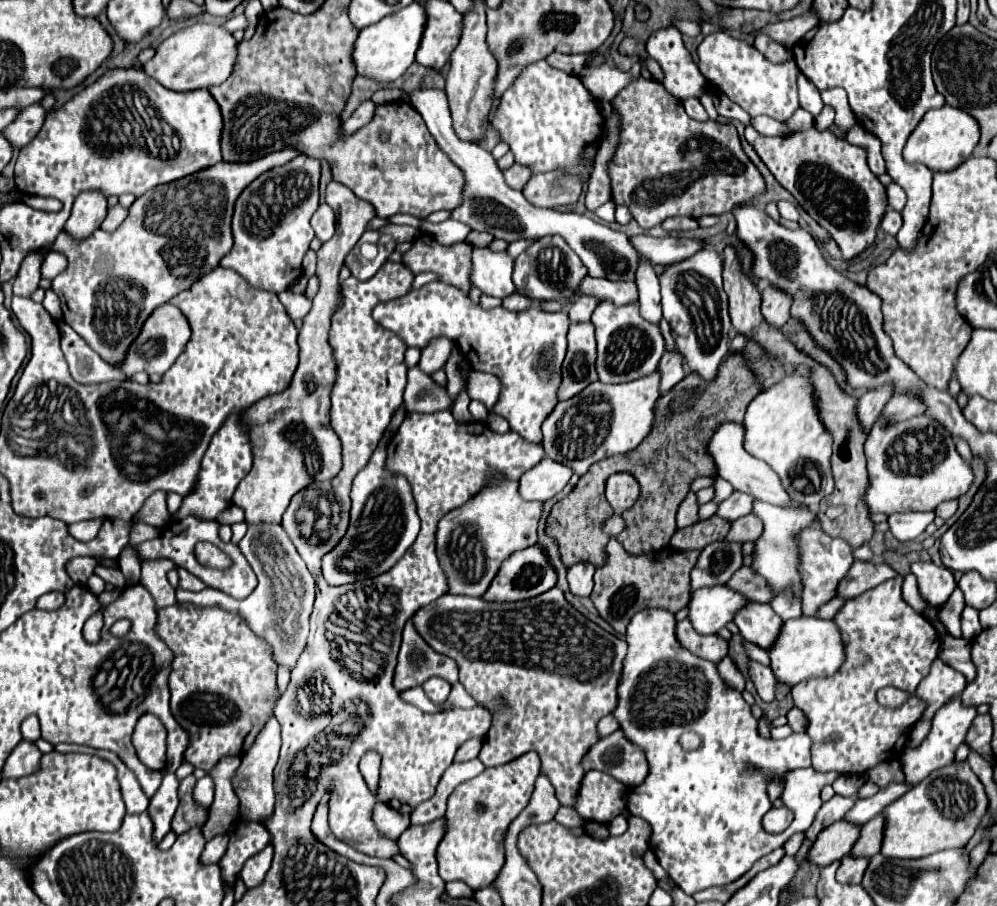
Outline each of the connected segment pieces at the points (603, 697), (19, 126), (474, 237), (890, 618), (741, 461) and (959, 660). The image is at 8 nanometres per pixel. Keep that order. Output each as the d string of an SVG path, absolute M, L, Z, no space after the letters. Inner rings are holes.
M552 588L540 596L514 604L446 594L420 608L414 614L414 626L436 652L456 660L460 668L460 682L466 692L492 712L492 726L478 754L480 762L486 768L494 768L516 760L528 750L534 750L542 760L542 774L546 774L556 788L558 802L574 808L580 782L586 774L582 758L600 740L596 724L602 716L616 708L616 688L627 643L582 616L566 602L560 588Z
M36 102L32 106L26 106L24 112L18 114L18 118L2 134L12 142L12 146L16 148L26 146L40 132L44 118L46 118L46 110L40 106L40 102Z
M472 231L465 241L472 247L482 248L488 246L493 240L494 237L488 232Z
M902 576L892 578L874 590L868 590L866 594L860 594L858 598L852 598L846 602L846 606L834 616L834 622L838 624L844 646L846 646L846 662L832 678L808 678L806 682L800 682L792 688L794 706L798 706L806 718L808 728L806 732L814 740L812 748L812 766L818 772L840 772L840 774L866 774L872 766L896 760L908 740L908 730L912 730L912 724L916 724L924 714L924 700L910 696L902 706L888 708L880 706L876 700L876 692L884 686L894 686L898 690L916 692L916 686L922 682L922 678L928 674L930 664L936 660L940 652L940 636L936 634L932 622L910 608L902 598ZM832 734L838 734L838 742L828 742Z
M724 422L716 434L712 436L712 442L710 442L710 454L714 456L716 460L716 466L718 466L718 476L728 480L734 490L738 492L746 492L746 494L752 494L756 500L762 500L762 502L768 502L768 504L774 504L774 506L800 506L798 502L794 502L786 490L782 488L782 482L778 478L776 472L770 470L770 466L766 462L760 462L756 460L754 456L750 456L744 446L744 428L740 424L734 424L734 422Z
M950 634L944 636L940 660L958 670L960 674L964 674L968 684L976 678L976 668L972 666L972 656L970 656L970 642L964 638L952 638Z

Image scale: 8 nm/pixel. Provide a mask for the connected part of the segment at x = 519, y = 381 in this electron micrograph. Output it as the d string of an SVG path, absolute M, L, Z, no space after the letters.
M432 282L398 300L378 304L374 308L374 320L398 334L408 346L424 348L430 342L430 334L446 334L452 338L472 370L500 378L502 392L494 412L508 420L510 430L528 442L542 444L540 426L558 404L556 394L560 388L566 332L570 326L568 314L552 314L536 306L522 312L510 312L502 306L484 310L454 286Z

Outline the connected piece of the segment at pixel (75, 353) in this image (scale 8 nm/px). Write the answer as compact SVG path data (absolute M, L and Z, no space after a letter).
M60 322L62 352L70 366L70 374L80 384L96 384L108 380L128 380L120 370L106 364L92 348L64 322Z

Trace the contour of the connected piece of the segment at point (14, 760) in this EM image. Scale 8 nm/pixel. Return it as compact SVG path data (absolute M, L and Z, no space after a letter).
M22 740L8 756L2 770L2 778L24 778L34 774L40 766L40 758L42 752L36 748L36 744Z

